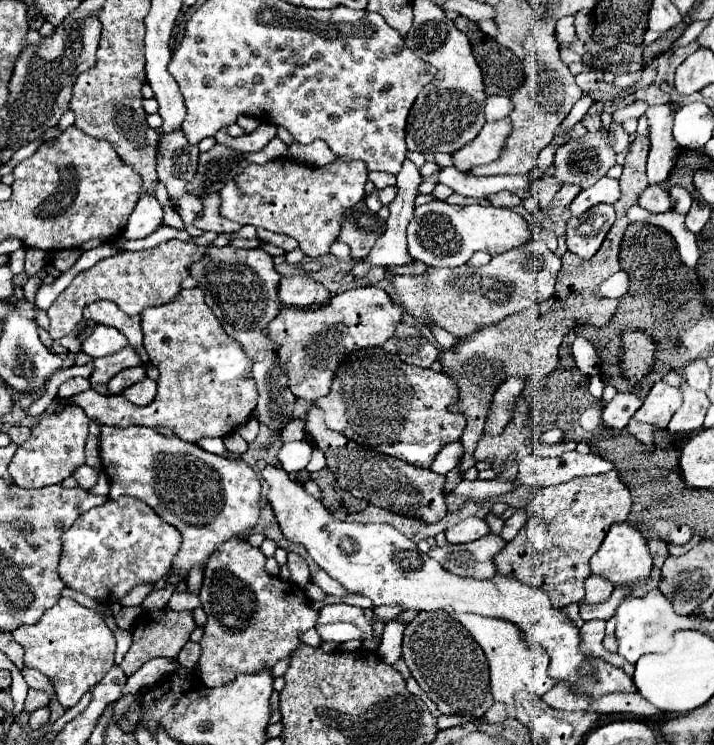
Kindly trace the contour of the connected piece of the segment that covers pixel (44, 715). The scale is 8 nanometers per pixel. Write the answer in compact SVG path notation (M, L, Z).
M42 707L30 714L29 725L31 729L41 729L47 721L49 721L51 715L50 708Z

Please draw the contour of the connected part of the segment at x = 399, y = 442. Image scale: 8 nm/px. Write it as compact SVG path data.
M367 347L347 355L347 359L337 367L331 389L325 397L315 399L315 405L325 413L325 425L331 431L343 433L359 445L371 447L379 453L403 459L415 467L431 467L435 455L443 445L457 441L465 427L465 417L461 413L451 413L449 405L457 401L455 381L433 369L423 369L417 365L407 365L399 357L387 353L383 347Z

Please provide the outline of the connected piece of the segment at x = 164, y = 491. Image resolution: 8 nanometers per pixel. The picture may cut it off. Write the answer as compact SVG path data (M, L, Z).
M129 425L125 429L101 427L101 459L103 471L111 481L111 499L119 499L121 495L135 497L147 503L163 521L177 527L183 543L179 553L173 557L173 565L179 569L177 575L187 577L193 565L205 565L211 553L227 541L227 537L243 537L247 529L251 529L259 521L259 493L261 483L255 471L243 459L225 459L213 453L203 451L195 443L183 441L179 437L165 437L157 429Z

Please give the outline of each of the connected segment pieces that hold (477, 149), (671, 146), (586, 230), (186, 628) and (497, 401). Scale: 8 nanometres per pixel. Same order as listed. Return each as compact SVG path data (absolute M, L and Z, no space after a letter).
M499 119L499 121L491 121L485 123L483 129L479 131L479 135L461 151L453 153L455 159L455 169L466 172L473 167L485 165L495 161L501 155L501 149L511 133L511 119Z
M657 105L647 109L649 121L649 161L647 161L647 177L651 185L659 185L665 181L679 157L679 143L673 139L673 117L675 105Z
M595 205L593 209L585 211L581 217L573 217L567 223L567 247L579 259L591 259L605 235L609 233L611 225L615 223L615 209L613 205Z
M159 609L159 611L143 611L135 623L133 629L133 643L131 649L127 651L121 669L123 673L129 677L133 675L143 663L147 663L149 659L155 657L177 657L179 651L183 649L183 645L189 641L189 635L195 629L195 619L191 611L171 611L171 609Z
M507 379L493 395L493 405L491 405L491 413L487 417L485 423L485 433L487 435L497 435L505 429L505 425L511 421L513 417L513 403L519 397L523 389L523 381L521 379Z

